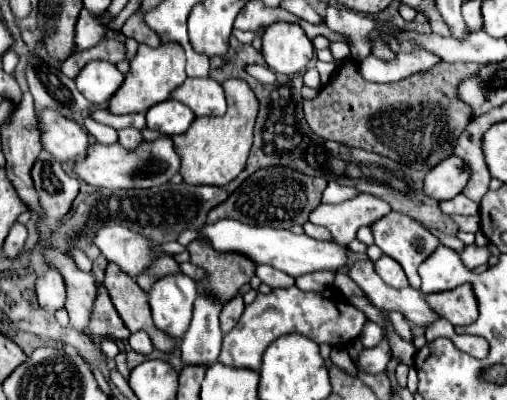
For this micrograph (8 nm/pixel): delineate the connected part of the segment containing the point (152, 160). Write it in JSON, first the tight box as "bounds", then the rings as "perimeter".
{"bounds":[73,138,179,188],"perimeter":[[[171,138],[141,142],[135,150],[125,150],[121,144],[91,144],[83,160],[73,162],[73,172],[91,186],[99,188],[155,188],[167,184],[179,170],[179,156],[175,154]]]}

